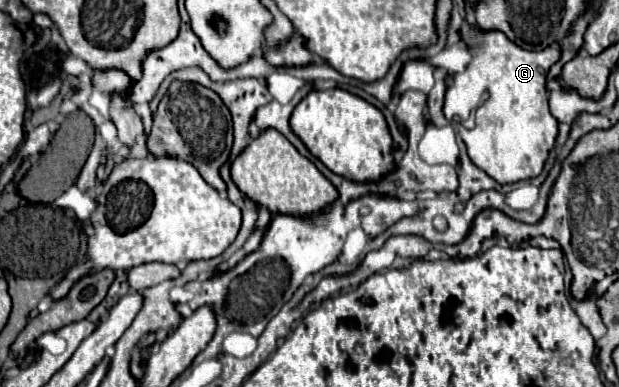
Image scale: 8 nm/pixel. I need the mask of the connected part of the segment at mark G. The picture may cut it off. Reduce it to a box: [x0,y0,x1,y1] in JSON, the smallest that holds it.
[444,24,560,184]

